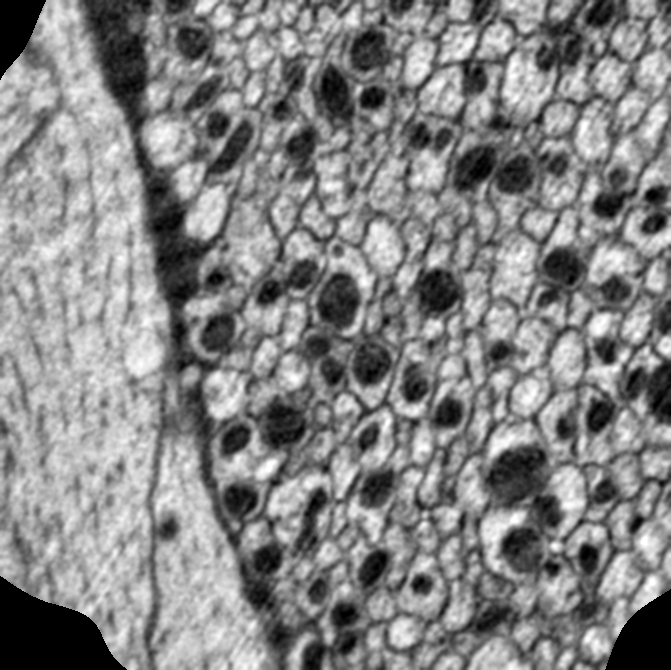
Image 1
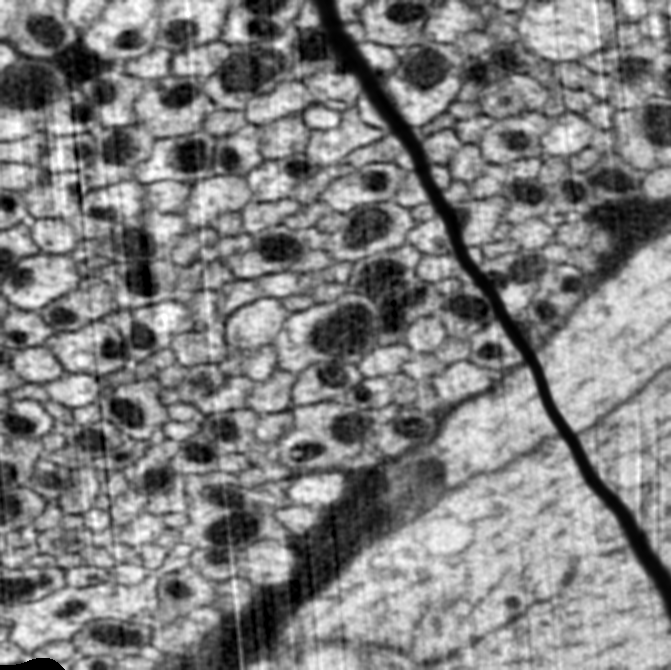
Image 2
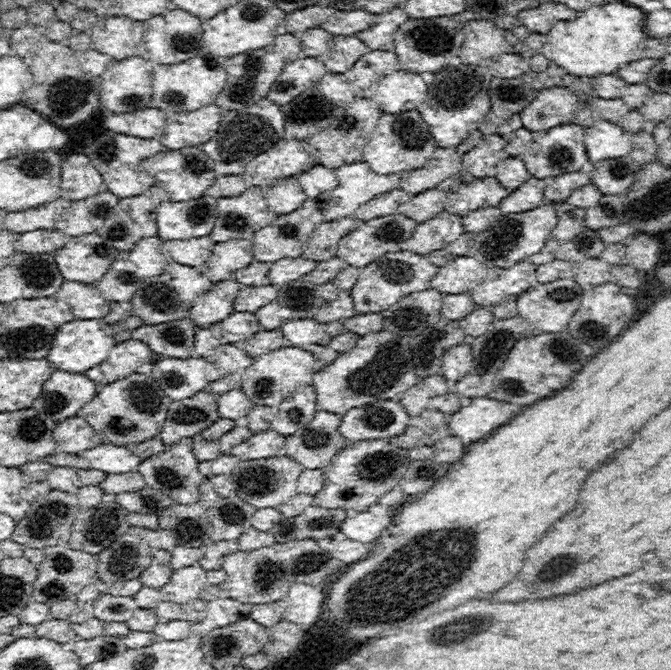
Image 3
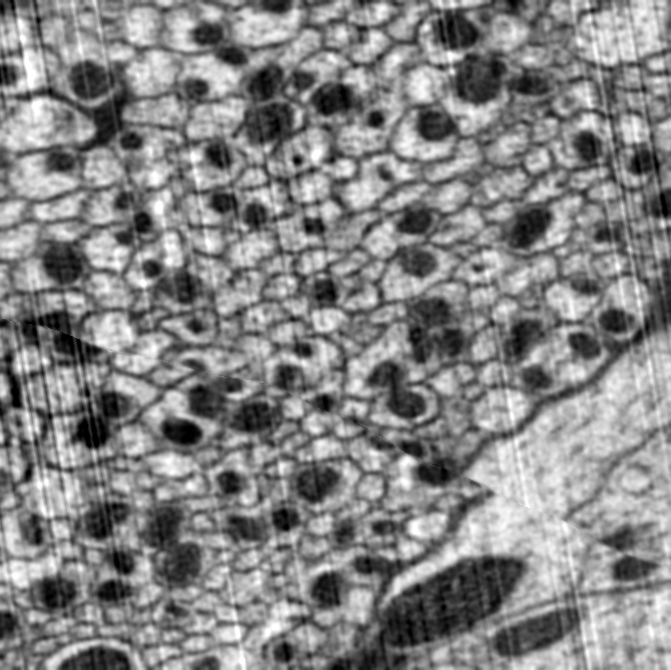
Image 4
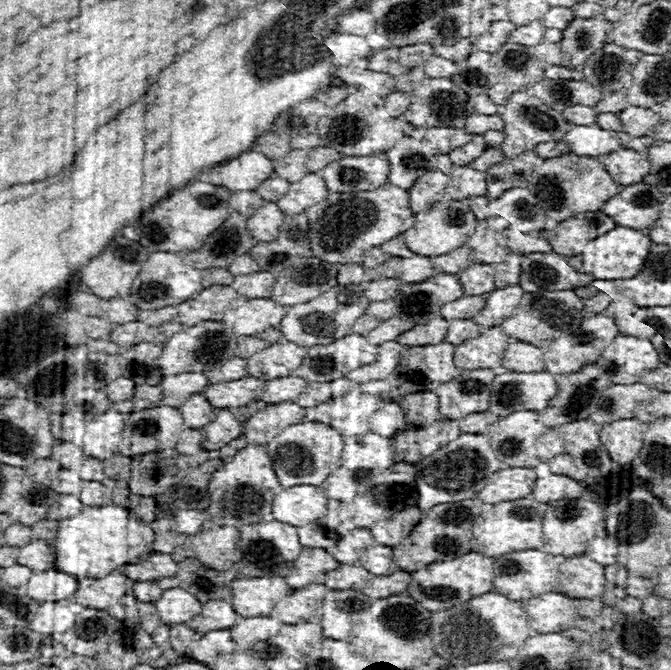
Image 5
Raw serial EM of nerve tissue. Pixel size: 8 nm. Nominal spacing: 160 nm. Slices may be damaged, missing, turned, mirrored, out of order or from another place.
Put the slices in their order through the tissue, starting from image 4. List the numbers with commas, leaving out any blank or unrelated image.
4, 3, 5, 2, 1

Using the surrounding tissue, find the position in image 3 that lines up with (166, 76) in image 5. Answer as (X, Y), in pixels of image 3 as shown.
(563, 508)

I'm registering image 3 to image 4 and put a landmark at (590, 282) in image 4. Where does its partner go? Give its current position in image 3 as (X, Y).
(567, 291)

